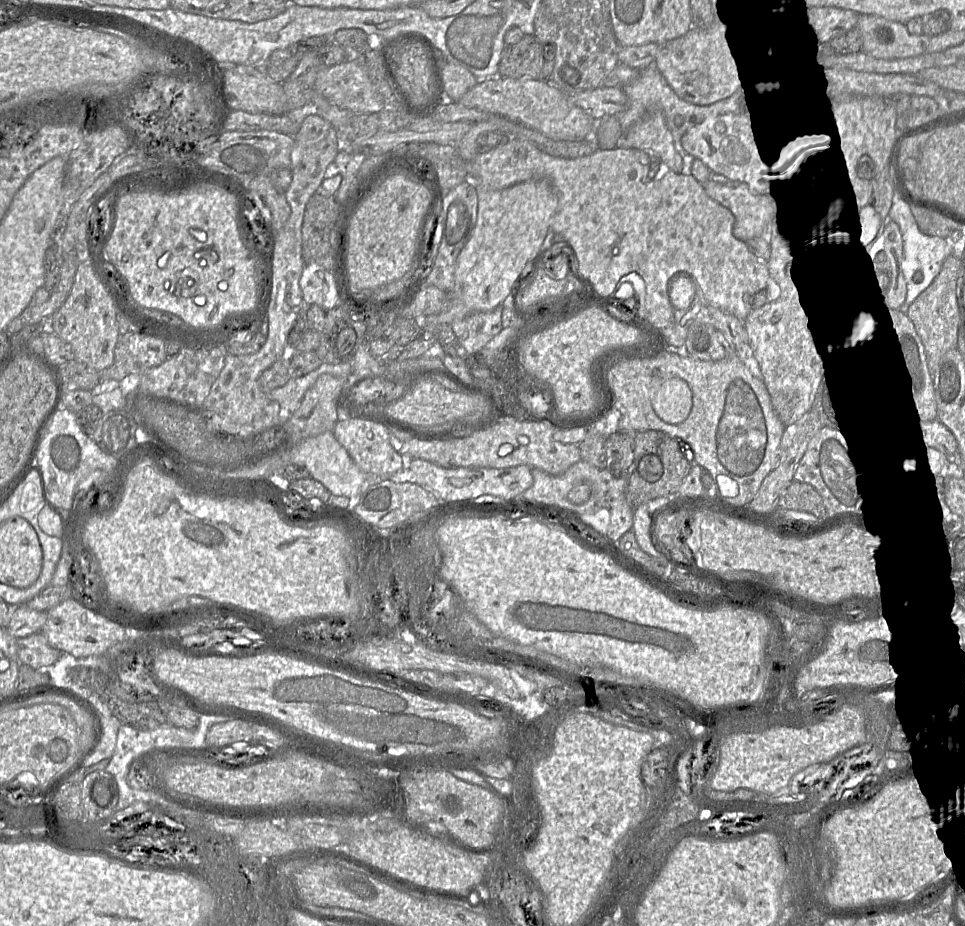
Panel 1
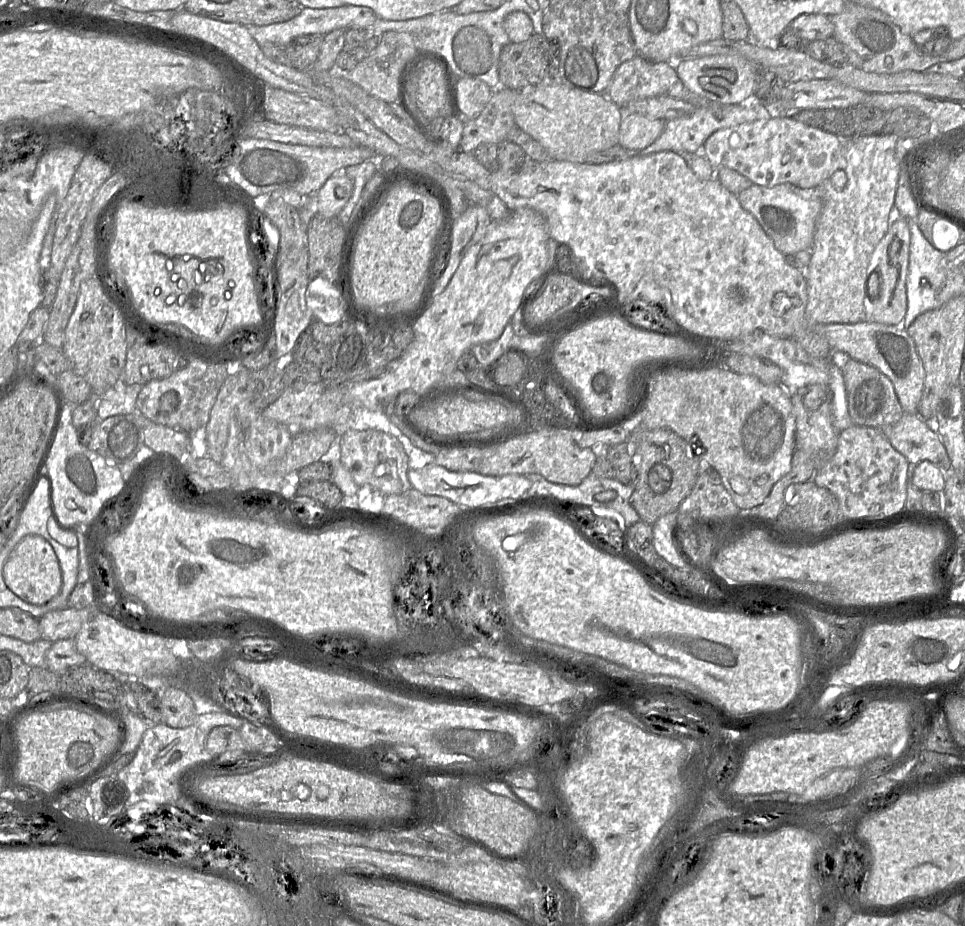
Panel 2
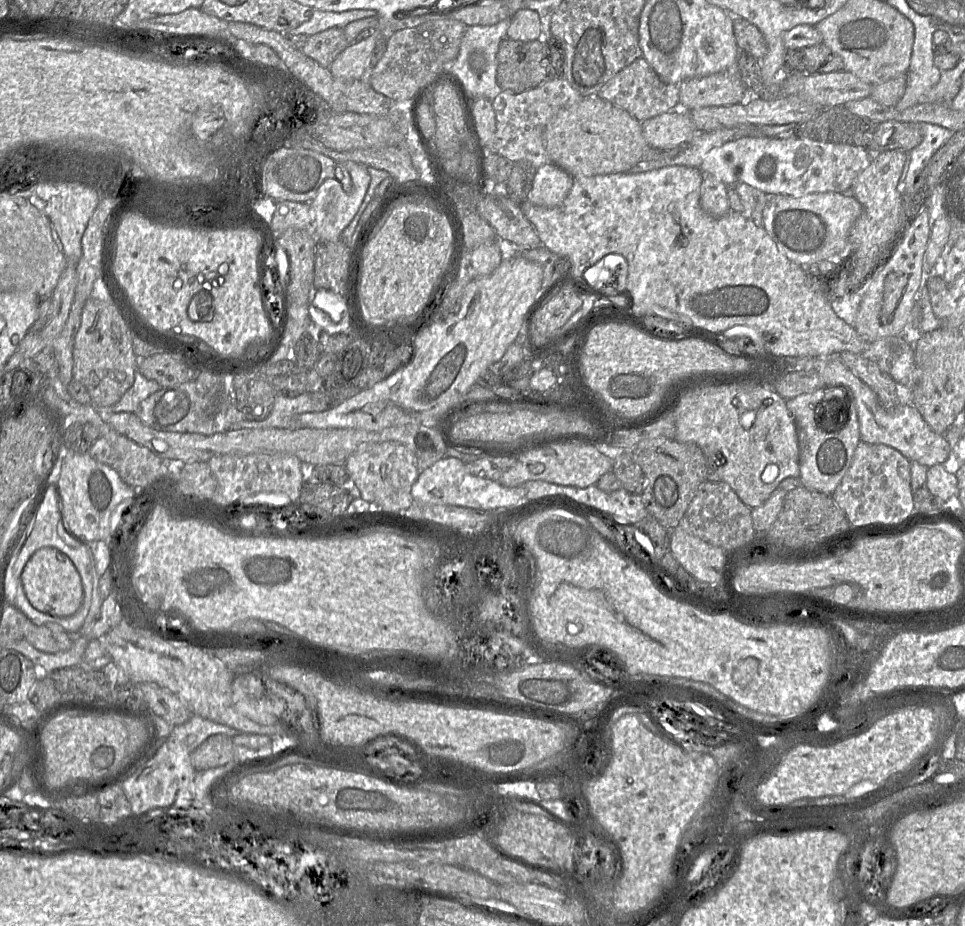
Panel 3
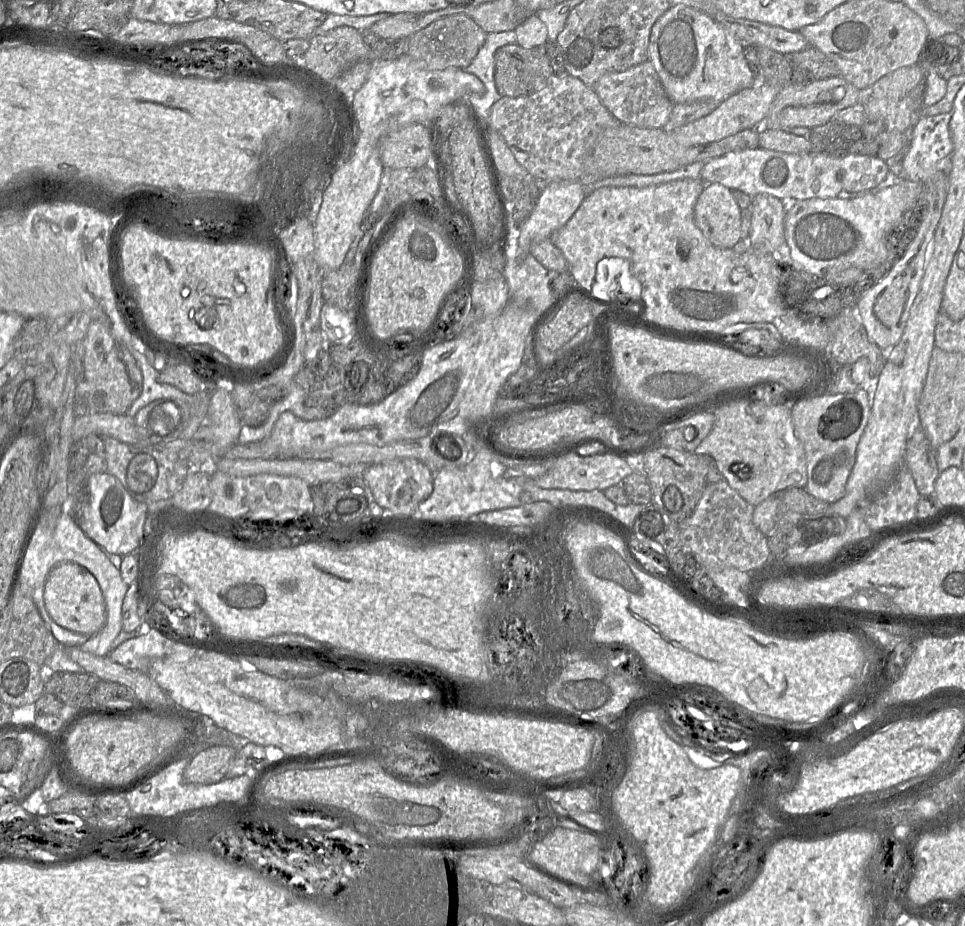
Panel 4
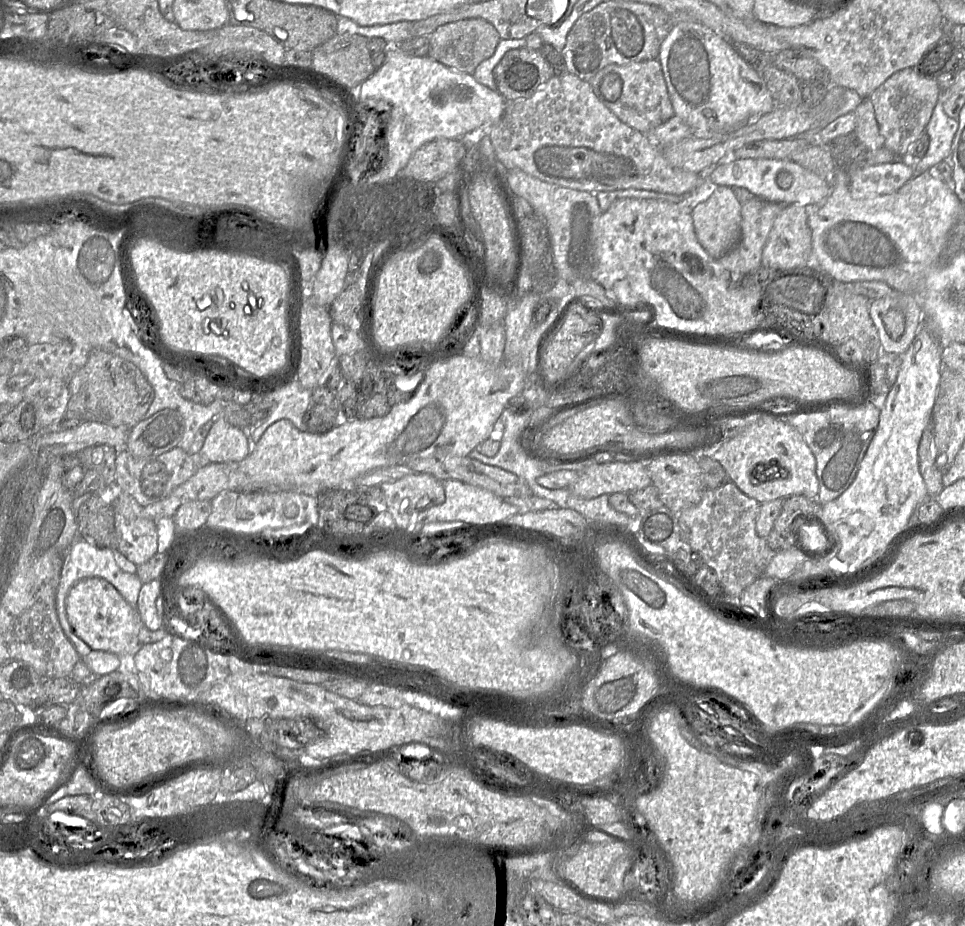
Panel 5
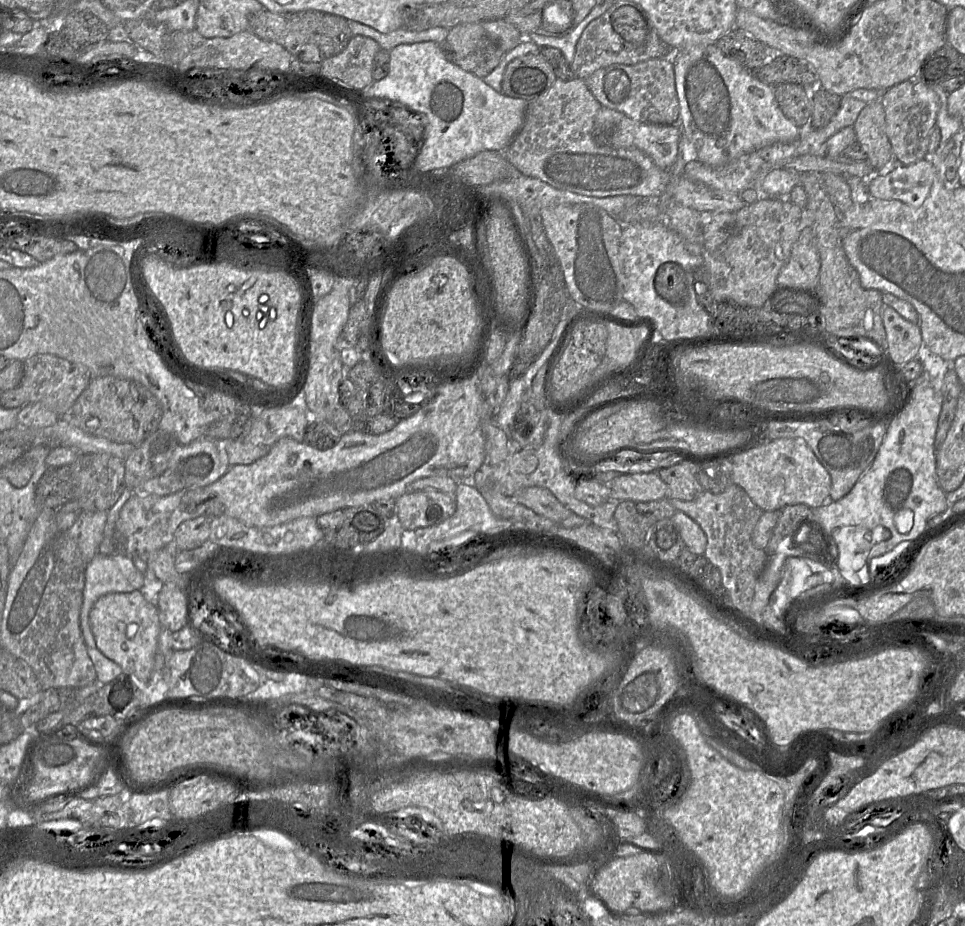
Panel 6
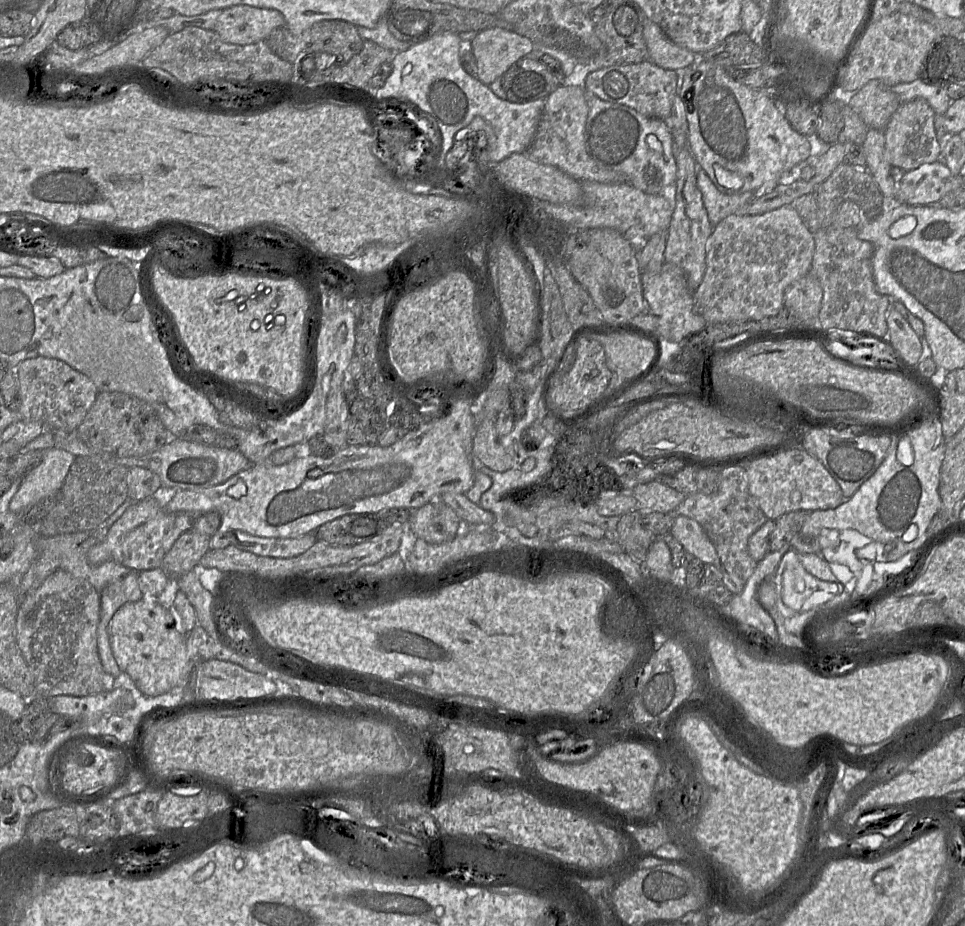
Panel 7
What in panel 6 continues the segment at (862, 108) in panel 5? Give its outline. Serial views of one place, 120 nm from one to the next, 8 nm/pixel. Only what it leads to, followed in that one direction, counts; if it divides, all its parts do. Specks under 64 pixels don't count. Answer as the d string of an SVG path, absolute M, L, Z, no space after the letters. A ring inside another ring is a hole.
M880 101L869 102L854 123L856 140L863 147L867 160L880 172L893 157L887 136L884 109Z

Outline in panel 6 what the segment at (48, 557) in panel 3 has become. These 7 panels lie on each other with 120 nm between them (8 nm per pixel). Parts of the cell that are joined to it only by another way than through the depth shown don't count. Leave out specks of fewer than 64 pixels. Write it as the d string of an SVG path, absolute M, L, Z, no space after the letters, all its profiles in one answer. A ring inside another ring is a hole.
M139 590L130 593L109 593L96 600L89 613L89 623L99 651L122 668L122 672L148 682L154 673L158 641L163 630L157 607L149 603Z

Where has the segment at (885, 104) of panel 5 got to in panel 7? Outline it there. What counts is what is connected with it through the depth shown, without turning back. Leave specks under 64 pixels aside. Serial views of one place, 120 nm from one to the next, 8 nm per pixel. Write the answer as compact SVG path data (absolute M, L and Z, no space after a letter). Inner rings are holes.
M924 99L902 102L884 129L886 159L891 167L909 171L922 164L941 160L943 141L938 137L935 120L935 111Z

